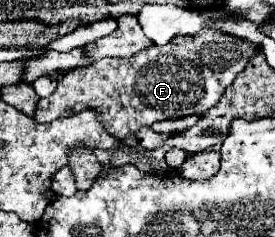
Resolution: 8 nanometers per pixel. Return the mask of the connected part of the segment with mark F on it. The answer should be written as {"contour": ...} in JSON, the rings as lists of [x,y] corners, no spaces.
{"contour":[[[213,28],[201,30],[197,36],[175,36],[165,46],[151,46],[133,54],[131,58],[103,58],[87,68],[77,68],[75,72],[67,72],[59,78],[57,90],[49,98],[41,98],[35,120],[37,122],[53,122],[57,118],[73,116],[83,110],[95,110],[103,128],[121,140],[125,146],[137,144],[137,132],[141,126],[151,126],[159,120],[175,120],[183,116],[201,116],[211,106],[215,106],[225,88],[235,80],[235,76],[247,66],[249,58],[257,52],[255,46],[247,46],[245,40],[223,34]]]}

